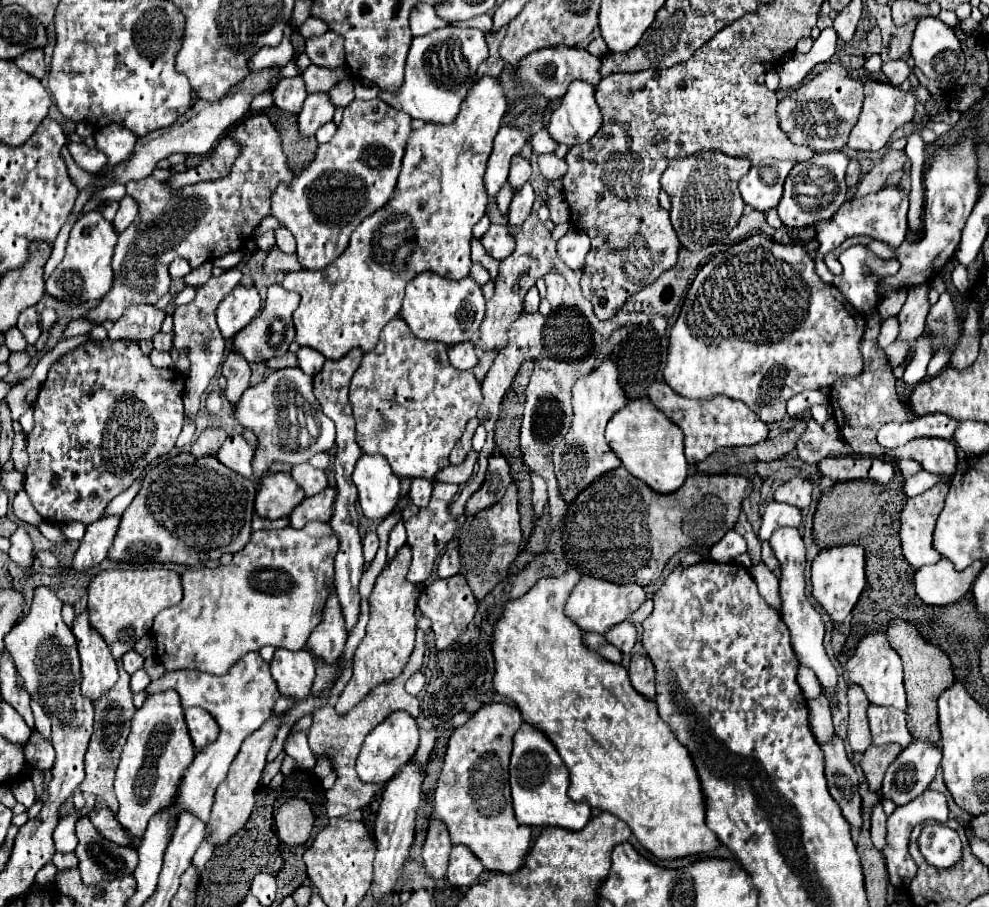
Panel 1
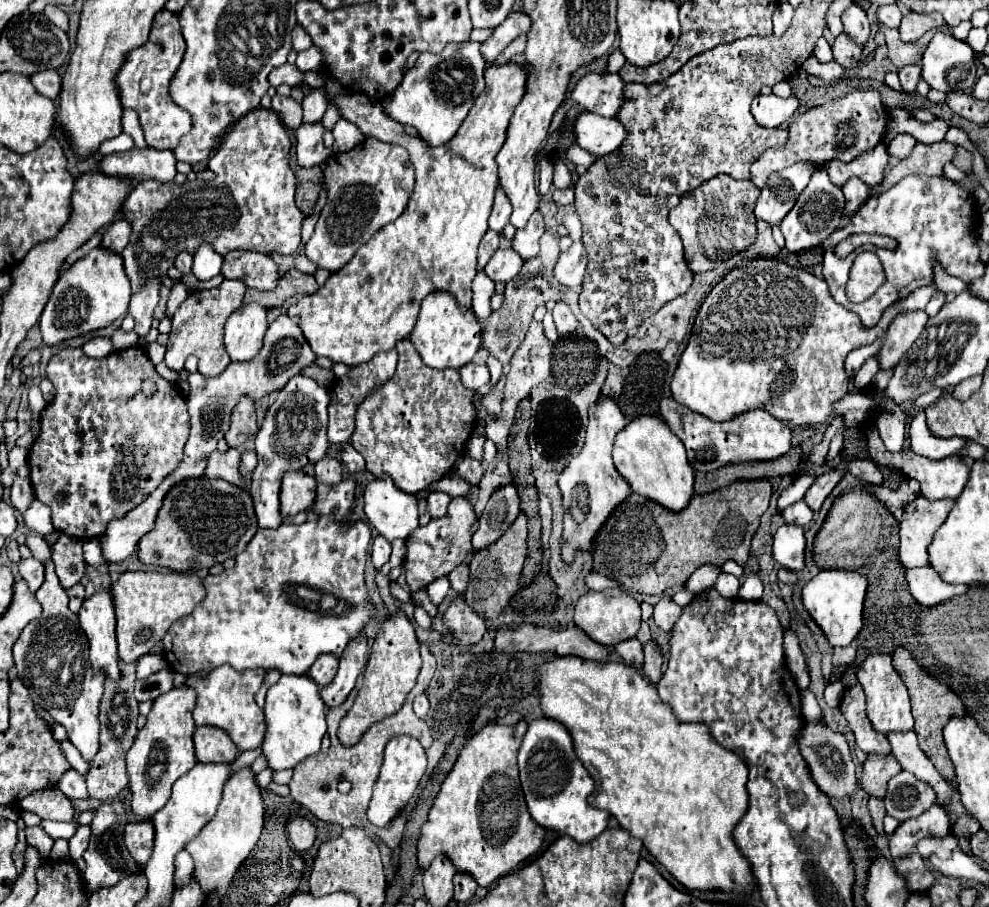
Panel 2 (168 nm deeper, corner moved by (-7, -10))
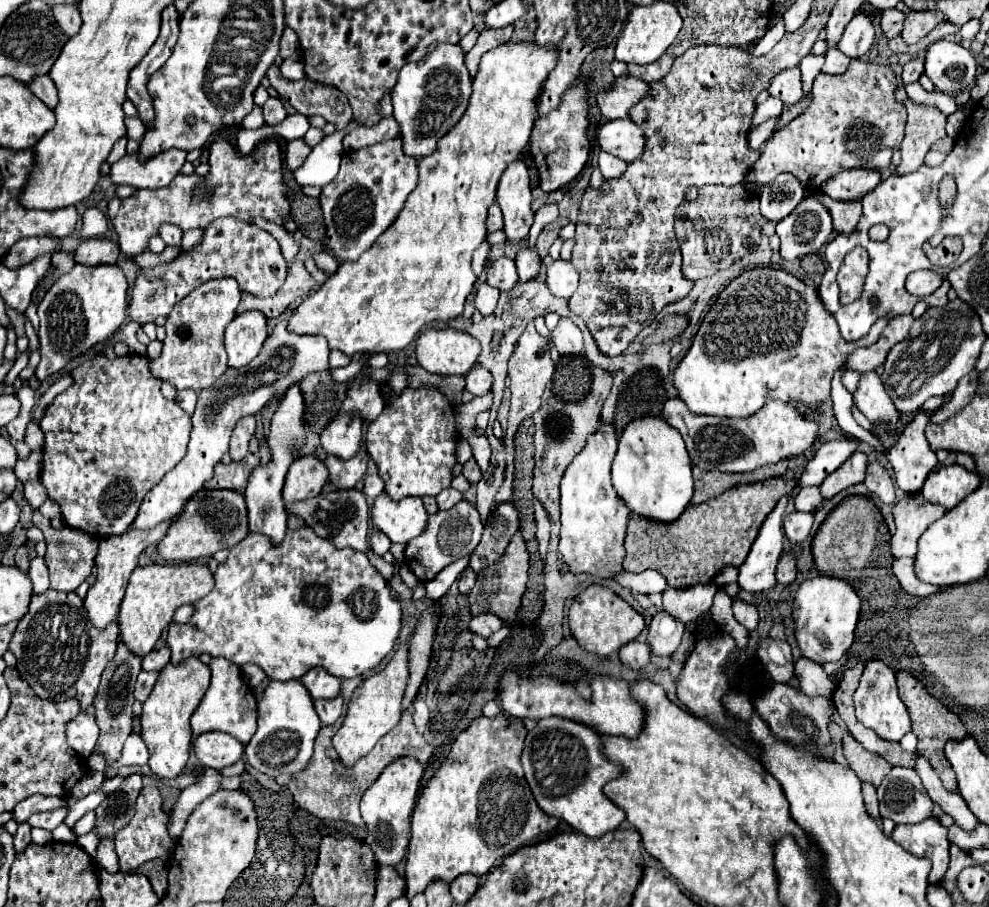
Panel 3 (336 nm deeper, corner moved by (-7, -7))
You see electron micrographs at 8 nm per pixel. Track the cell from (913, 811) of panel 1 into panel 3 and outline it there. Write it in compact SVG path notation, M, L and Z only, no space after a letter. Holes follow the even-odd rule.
M931 816L919 824L895 826L891 840L895 840L907 852L931 860L931 884L939 884L943 880L949 868L949 840L947 828L939 822L937 816Z

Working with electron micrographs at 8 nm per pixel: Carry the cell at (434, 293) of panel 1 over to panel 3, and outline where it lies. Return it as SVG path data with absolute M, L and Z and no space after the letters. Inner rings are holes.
M427 328L415 340L415 354L421 368L431 374L467 374L481 354L479 340L455 328Z

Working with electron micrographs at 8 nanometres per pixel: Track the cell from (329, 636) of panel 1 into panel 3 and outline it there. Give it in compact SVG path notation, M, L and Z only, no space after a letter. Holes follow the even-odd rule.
M311 668L311 672L301 676L301 682L305 684L313 700L335 698L341 688L341 680L337 676L331 676L325 668Z

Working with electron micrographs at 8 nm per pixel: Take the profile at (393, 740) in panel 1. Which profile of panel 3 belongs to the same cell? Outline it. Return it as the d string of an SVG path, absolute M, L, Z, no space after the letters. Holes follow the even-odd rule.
M413 756L397 758L381 772L381 776L365 790L361 798L361 816L369 830L365 842L371 846L379 866L395 866L405 856L405 848L411 836L411 812L415 806L415 796L423 772L425 766L417 758Z

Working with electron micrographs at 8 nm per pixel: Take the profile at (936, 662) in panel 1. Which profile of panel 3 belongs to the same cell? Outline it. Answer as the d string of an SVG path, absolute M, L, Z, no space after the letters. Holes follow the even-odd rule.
M899 670L897 672L897 684L899 684L899 696L907 704L907 710L909 710L911 722L913 722L913 732L919 738L917 752L931 762L931 766L935 768L935 772L939 774L939 778L943 780L943 786L947 790L957 790L957 778L955 778L955 772L953 772L949 760L945 758L943 746L945 746L947 740L961 740L961 738L967 736L967 730L965 730L961 718L955 712L951 712L947 706L943 706L937 698L933 698L927 692L927 688L915 676L911 676L909 672Z

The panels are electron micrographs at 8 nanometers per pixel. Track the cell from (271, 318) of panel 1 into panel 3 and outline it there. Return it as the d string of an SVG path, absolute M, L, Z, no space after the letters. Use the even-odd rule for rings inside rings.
M279 322L267 336L259 356L243 368L227 368L215 386L203 388L199 392L197 408L193 412L191 440L185 458L169 470L151 492L147 492L131 530L151 530L161 522L167 522L183 510L183 504L191 494L203 488L203 484L213 476L213 466L221 462L223 454L229 450L229 436L237 420L249 414L257 414L273 396L283 394L291 384L301 382L303 376L317 370L329 370L329 348L323 336L301 336L287 332L287 322Z

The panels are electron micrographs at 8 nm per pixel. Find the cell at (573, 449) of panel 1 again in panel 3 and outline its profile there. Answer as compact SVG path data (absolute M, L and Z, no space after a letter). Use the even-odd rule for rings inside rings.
M603 424L587 438L585 448L573 458L561 478L559 552L571 572L587 572L601 578L613 578L621 570L629 508L611 484L611 462L615 452L617 428L613 424Z

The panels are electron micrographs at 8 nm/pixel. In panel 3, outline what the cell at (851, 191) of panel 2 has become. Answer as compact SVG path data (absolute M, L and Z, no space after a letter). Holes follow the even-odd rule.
M827 200L827 208L831 208L833 216L833 228L835 232L851 232L855 224L859 222L861 216L861 200L849 200L849 202L839 202L839 200Z

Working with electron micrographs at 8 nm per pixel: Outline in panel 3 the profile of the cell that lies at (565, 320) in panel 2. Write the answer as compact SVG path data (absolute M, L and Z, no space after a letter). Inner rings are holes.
M559 318L559 324L551 332L551 338L553 338L559 354L563 354L563 356L581 354L581 350L583 350L581 330L573 324L571 318Z

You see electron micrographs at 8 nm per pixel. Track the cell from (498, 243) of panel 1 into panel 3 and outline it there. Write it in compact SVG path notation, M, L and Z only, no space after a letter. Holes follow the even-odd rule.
M501 256L495 262L491 262L485 274L485 282L499 290L511 290L517 284L517 280L519 278L517 278L515 262L509 256Z

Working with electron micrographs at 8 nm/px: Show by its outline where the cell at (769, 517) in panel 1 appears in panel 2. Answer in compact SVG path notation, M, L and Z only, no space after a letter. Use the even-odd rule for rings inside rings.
M803 499L789 505L783 511L785 523L793 523L793 525L799 525L799 527L807 527L811 523L811 517L813 517L813 511L811 511L811 507L807 507L807 503Z

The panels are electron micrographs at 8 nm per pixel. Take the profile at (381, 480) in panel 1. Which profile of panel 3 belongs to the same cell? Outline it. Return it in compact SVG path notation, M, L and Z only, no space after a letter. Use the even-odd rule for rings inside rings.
M383 492L375 498L375 504L371 508L371 522L391 542L407 544L427 526L427 512L421 498L411 496L393 500Z

